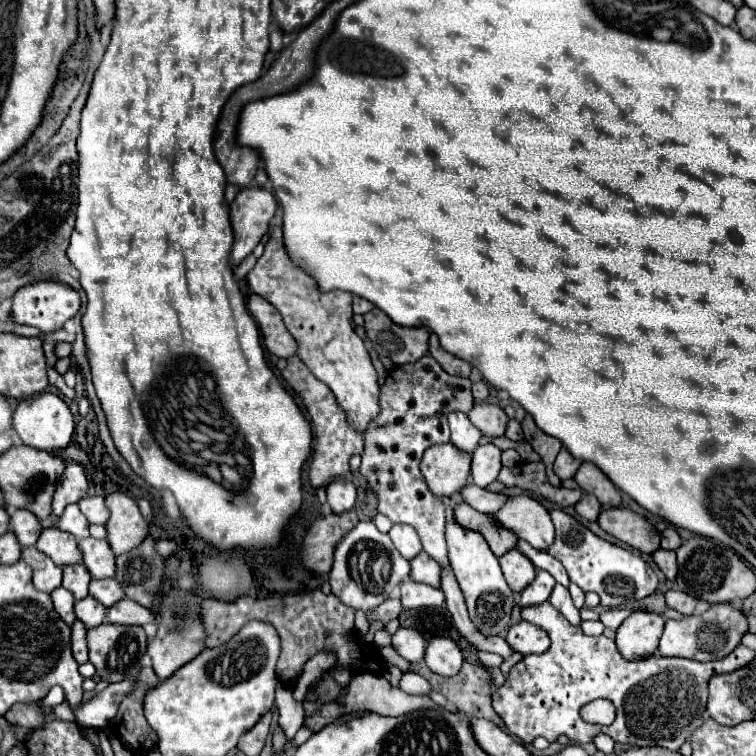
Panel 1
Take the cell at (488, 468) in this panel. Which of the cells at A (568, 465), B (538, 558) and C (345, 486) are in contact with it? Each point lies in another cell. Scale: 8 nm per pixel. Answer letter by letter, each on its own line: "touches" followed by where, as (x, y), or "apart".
A: apart
B: apart
C: apart

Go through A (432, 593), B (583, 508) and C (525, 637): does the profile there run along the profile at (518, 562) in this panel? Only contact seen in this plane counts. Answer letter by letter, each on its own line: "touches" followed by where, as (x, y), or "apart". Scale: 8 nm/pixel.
A: apart
B: apart
C: apart

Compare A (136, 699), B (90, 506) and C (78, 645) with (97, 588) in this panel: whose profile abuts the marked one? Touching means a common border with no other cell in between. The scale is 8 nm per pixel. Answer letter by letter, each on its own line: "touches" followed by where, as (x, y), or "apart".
A: apart
B: apart
C: apart

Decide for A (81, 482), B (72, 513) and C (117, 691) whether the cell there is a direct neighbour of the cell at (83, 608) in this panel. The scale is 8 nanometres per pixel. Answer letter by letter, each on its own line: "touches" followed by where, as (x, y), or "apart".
A: apart
B: apart
C: apart

